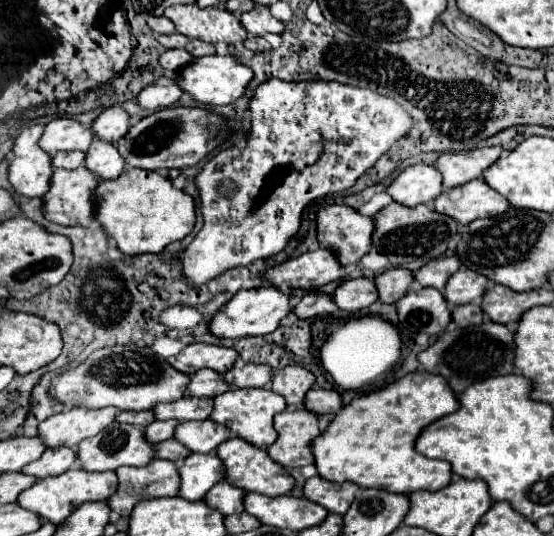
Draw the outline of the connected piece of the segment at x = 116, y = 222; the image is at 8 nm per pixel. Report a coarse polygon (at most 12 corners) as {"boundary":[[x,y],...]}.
{"boundary":[[129,168],[95,190],[123,254],[159,254],[195,226],[195,200]]}

